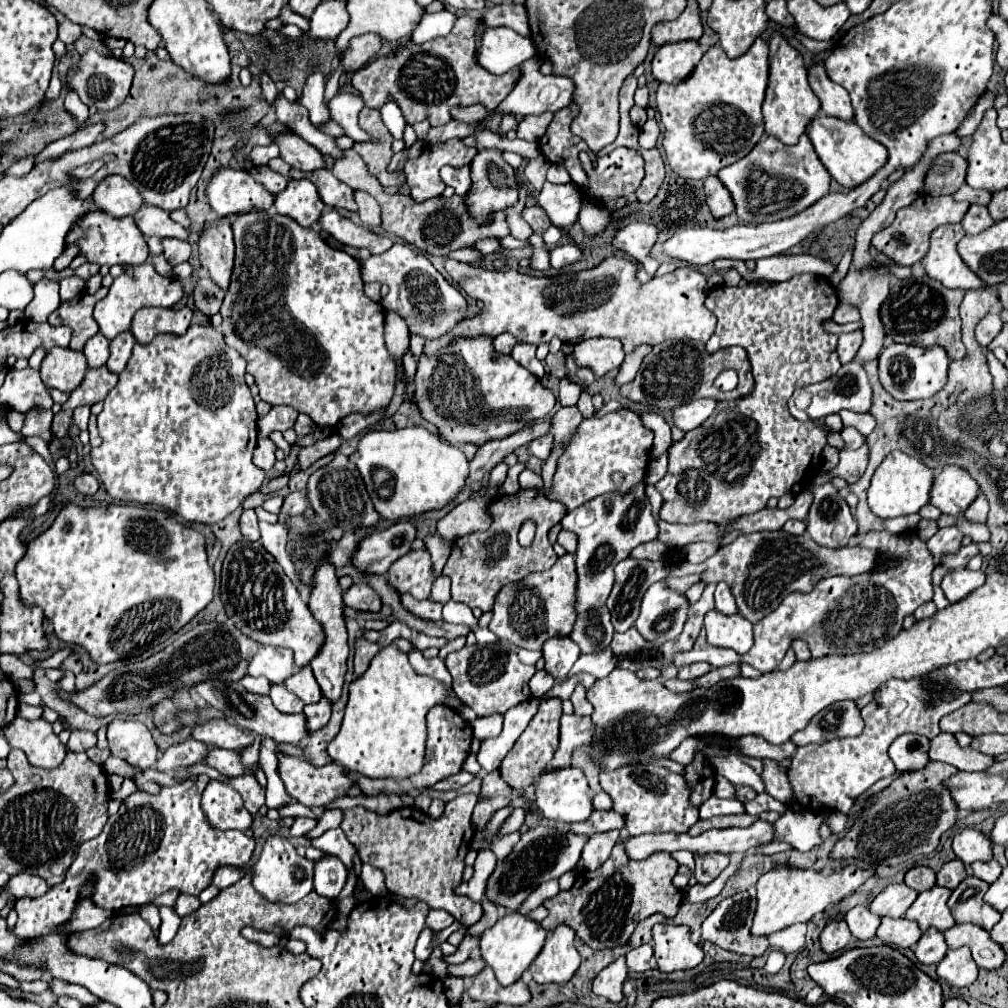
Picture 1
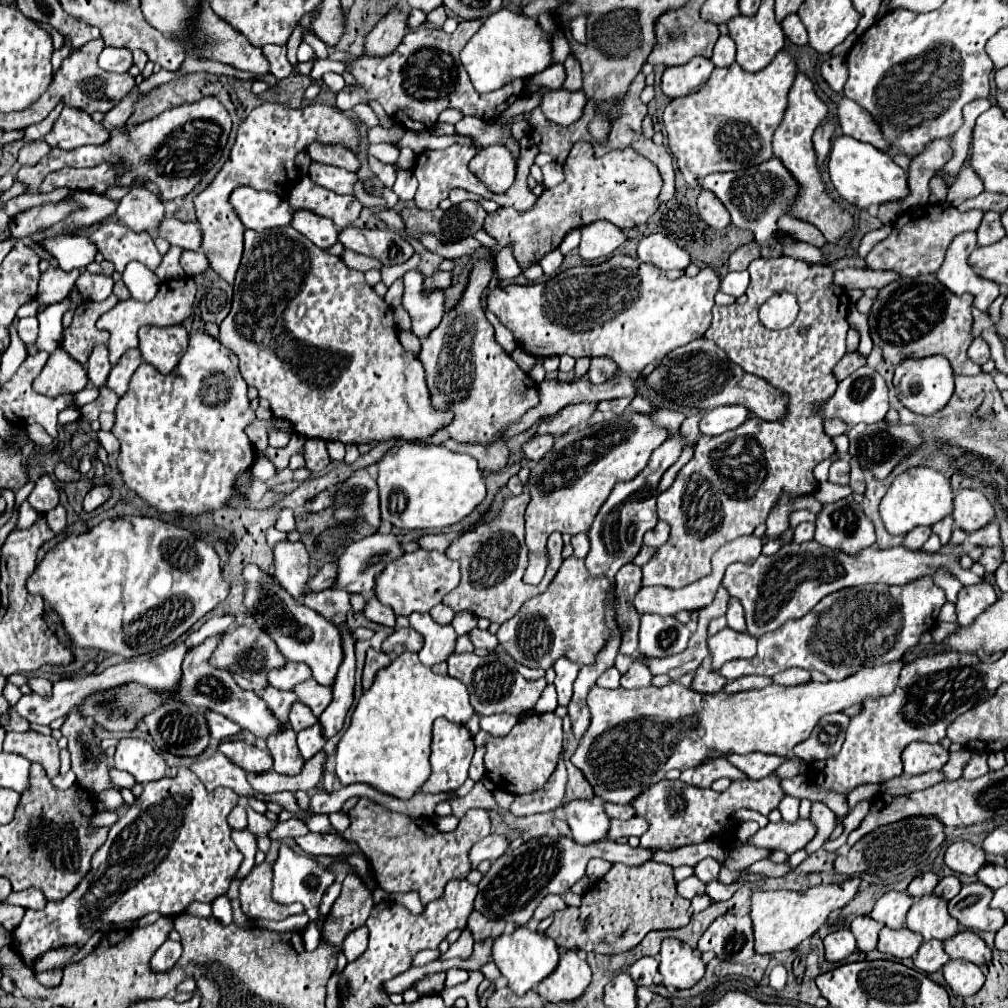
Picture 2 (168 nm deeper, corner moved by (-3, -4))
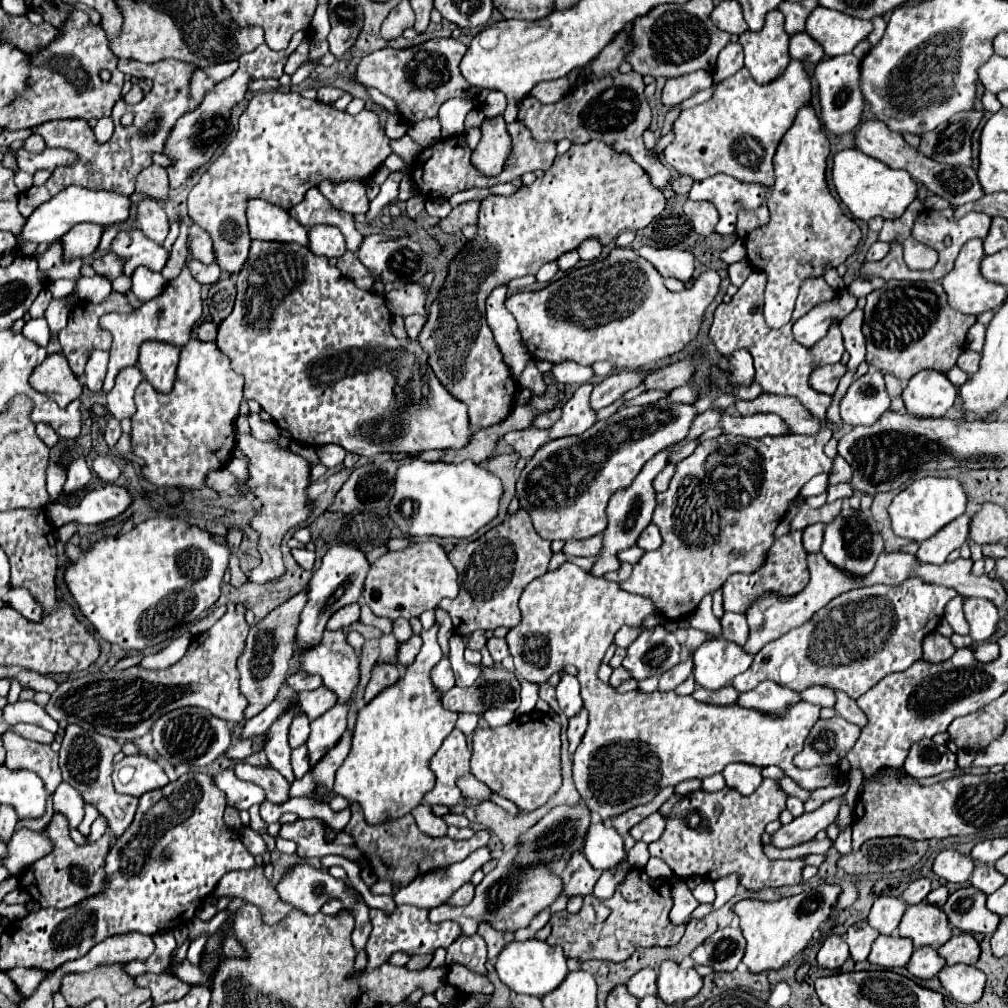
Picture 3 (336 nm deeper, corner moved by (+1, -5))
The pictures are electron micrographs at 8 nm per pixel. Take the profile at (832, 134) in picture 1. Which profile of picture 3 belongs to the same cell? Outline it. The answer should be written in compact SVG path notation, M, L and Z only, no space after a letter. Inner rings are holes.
M848 148L834 156L832 166L832 182L836 186L836 192L840 200L848 206L854 218L860 218L868 222L874 216L882 218L898 218L906 210L906 206L916 198L916 184L904 170L892 170L886 164L878 162L876 158L870 158L868 154Z

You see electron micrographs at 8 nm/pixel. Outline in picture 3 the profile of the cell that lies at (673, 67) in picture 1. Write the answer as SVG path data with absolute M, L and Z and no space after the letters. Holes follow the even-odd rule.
M690 72L690 76L678 76L674 80L666 80L666 86L662 90L662 104L666 106L676 106L682 100L690 98L692 94L710 88L712 86L712 76L710 72Z

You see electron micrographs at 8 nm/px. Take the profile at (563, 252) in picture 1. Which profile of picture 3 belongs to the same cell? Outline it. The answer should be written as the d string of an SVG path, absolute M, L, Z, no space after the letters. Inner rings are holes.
M548 262L548 264L544 264L538 272L536 272L536 280L538 282L550 282L552 278L554 278L554 274L558 272L558 264L556 262Z

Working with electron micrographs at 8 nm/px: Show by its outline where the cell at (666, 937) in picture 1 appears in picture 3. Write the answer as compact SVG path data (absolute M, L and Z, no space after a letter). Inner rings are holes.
M664 960L660 964L658 996L666 1004L674 1004L678 1000L688 1000L688 998L696 996L700 992L700 988L702 988L702 976L694 968L684 970L674 960Z

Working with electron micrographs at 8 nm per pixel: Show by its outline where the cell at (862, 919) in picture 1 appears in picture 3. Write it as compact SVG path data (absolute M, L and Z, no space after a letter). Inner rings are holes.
M858 922L858 924L850 926L846 932L846 942L850 946L850 958L856 962L866 960L876 936L878 936L878 932L872 926L868 926L866 922Z

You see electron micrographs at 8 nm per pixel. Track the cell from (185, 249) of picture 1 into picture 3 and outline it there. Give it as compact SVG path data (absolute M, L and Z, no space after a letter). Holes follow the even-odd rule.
M190 260L188 262L188 270L192 272L192 276L200 282L200 284L214 284L220 280L222 270L218 268L218 264L202 264L198 260Z

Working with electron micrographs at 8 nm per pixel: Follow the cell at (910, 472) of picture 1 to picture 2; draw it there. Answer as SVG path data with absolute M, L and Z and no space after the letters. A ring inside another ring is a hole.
M914 467L902 473L880 503L880 515L886 525L886 531L892 535L906 535L912 529L926 525L932 527L934 523L942 521L944 517L952 515L954 511L954 491L950 481L936 469L930 467Z

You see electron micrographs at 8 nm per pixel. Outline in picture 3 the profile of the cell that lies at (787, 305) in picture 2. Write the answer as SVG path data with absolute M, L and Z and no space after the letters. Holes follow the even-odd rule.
M810 104L802 106L774 156L776 182L766 202L770 208L770 222L746 236L746 256L750 264L768 272L764 320L770 328L782 328L790 322L798 284L806 276L822 276L824 262L832 262L832 266L842 264L862 238L858 224L842 212L826 186L824 176L830 144L820 130L822 126L814 108Z

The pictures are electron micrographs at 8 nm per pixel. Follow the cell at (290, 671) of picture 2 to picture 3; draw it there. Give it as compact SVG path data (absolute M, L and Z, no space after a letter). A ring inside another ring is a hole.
M296 672L296 674L290 674L286 684L296 690L296 692L302 692L302 690L316 690L320 684L322 684L322 678L316 676L316 674L306 674L306 672Z

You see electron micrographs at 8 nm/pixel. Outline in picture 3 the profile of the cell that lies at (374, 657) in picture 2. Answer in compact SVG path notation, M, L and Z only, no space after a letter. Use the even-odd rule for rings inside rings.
M378 662L372 668L372 676L370 682L366 684L366 692L364 692L364 700L372 700L382 688L388 688L390 684L394 684L394 680L398 680L398 676L402 674L402 670L398 670L396 664L386 664L386 662Z

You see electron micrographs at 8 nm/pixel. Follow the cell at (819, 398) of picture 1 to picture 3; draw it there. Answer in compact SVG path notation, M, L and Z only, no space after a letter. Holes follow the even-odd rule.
M870 368L868 374L854 378L840 400L840 418L850 426L872 426L890 406L882 372Z

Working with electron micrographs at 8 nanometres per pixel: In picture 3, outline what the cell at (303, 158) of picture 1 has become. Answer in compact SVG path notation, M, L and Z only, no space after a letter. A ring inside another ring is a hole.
M324 180L318 184L318 190L332 202L334 208L338 208L342 212L348 212L348 214L366 214L368 212L366 190L356 180L344 180L344 182Z

